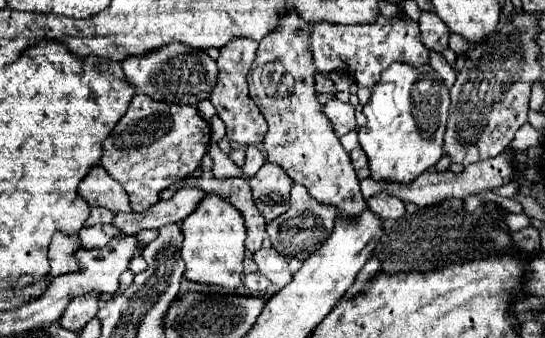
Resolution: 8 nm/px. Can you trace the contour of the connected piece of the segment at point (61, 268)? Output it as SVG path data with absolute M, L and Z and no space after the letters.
M55 234L49 246L49 262L51 262L49 278L65 274L67 270L77 270L77 262L73 262L73 256L71 256L77 248L79 248L77 236Z

